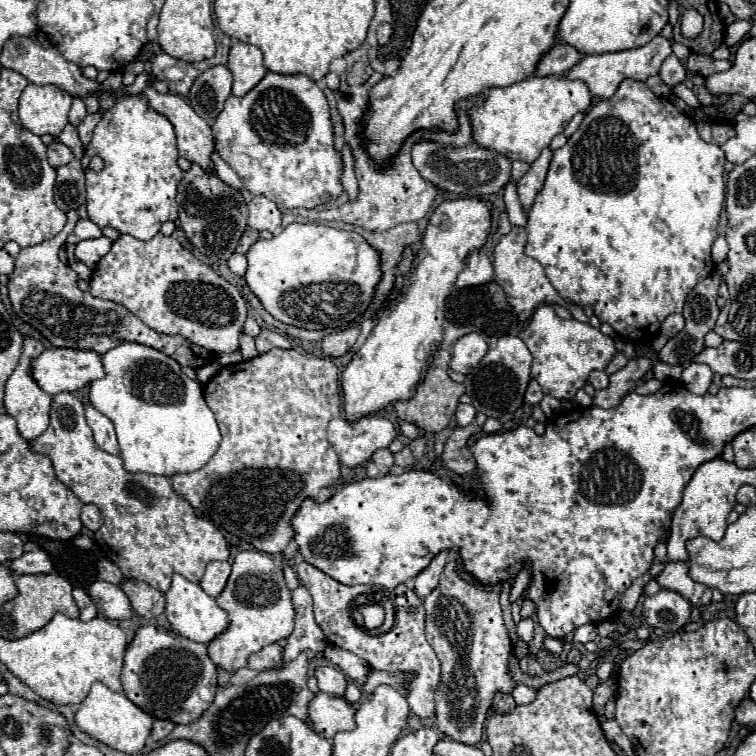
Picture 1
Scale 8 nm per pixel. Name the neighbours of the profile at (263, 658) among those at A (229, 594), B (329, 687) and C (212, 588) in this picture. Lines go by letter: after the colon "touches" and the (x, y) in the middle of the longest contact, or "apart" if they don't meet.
A: touches (259, 650)
B: apart
C: apart

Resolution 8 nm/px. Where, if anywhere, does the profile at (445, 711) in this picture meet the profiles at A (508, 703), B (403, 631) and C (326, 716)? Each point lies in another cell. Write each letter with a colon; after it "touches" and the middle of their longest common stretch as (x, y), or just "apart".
A: touches (494, 696)
B: touches (435, 654)
C: apart

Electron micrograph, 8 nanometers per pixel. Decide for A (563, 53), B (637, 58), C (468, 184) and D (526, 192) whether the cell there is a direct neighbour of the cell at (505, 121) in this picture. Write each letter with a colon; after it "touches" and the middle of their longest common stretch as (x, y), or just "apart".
A: touches (548, 74)
B: touches (581, 80)
C: touches (495, 150)
D: touches (539, 155)

